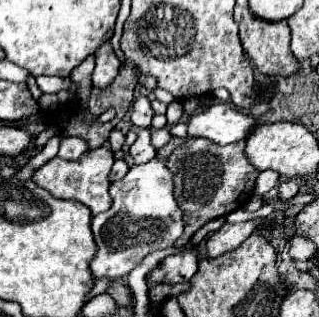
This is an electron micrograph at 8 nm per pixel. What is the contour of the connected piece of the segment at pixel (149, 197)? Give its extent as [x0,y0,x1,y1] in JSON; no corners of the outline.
[90,158,182,280]

